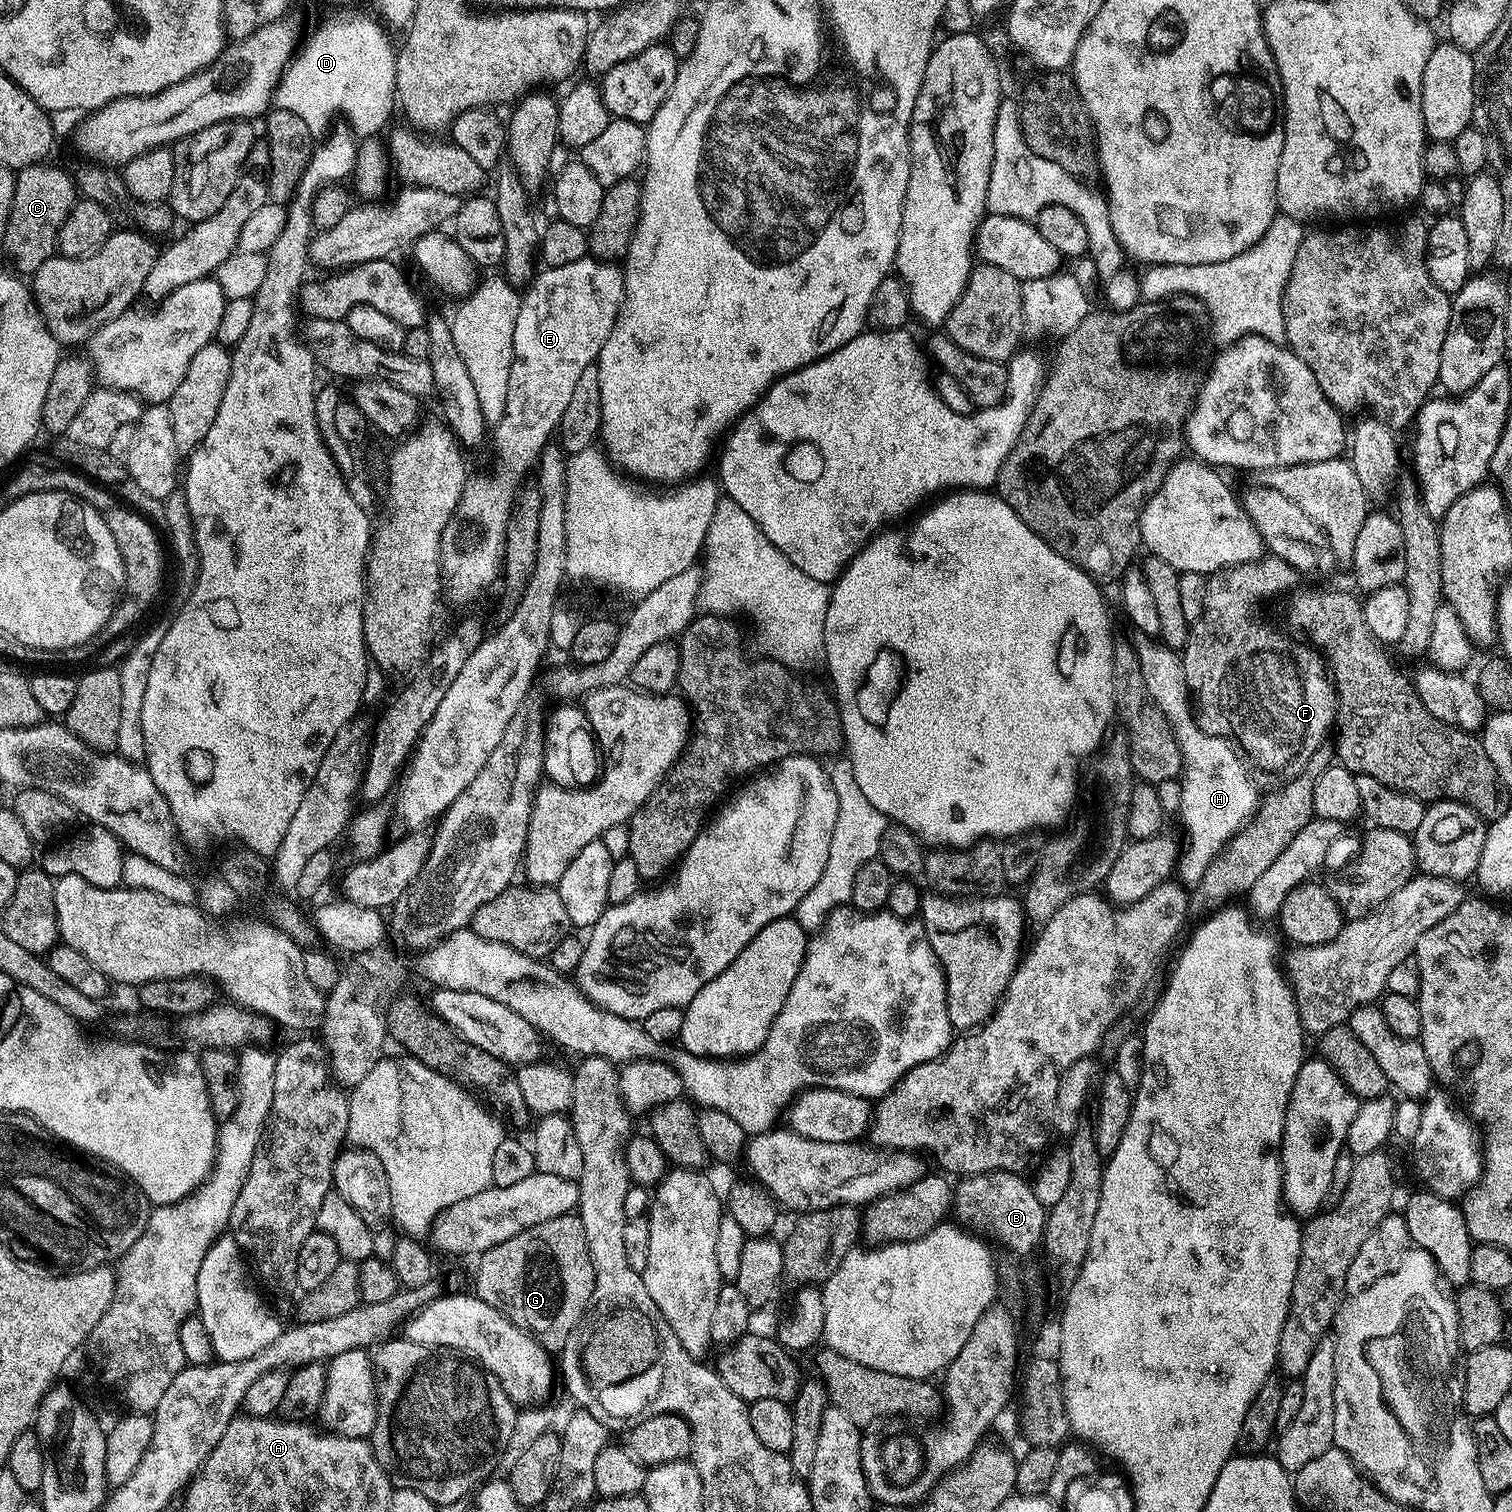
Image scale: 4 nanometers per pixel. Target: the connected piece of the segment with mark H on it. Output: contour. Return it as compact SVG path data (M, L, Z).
M1136 634L1133 637L1130 643L1140 659L1146 690L1158 710L1162 710L1166 720L1172 724L1184 759L1184 771L1179 777L1178 817L1184 823L1185 840L1182 840L1182 851L1178 857L1178 880L1185 886L1196 886L1213 857L1252 819L1262 796L1256 793L1256 784L1248 777L1249 769L1236 749L1220 736L1206 734L1198 726L1181 653L1161 646L1151 636Z

